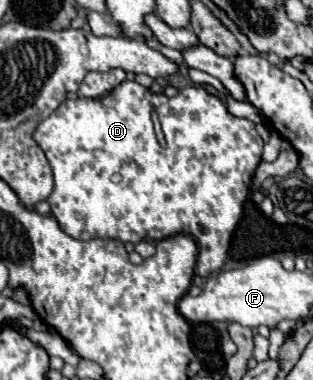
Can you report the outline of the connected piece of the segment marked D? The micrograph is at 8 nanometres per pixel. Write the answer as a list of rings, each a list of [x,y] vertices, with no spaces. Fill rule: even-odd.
[[[126,80],[122,84],[118,84],[116,88],[112,88],[112,92],[104,98],[76,98],[76,100],[64,100],[48,118],[44,118],[38,128],[32,134],[34,142],[44,150],[50,168],[54,172],[54,190],[48,196],[48,204],[52,210],[52,216],[58,220],[60,228],[76,238],[76,240],[90,240],[90,238],[116,238],[122,242],[132,242],[138,244],[142,240],[164,240],[176,234],[190,234],[194,236],[196,244],[198,244],[198,274],[202,278],[218,272],[226,258],[228,258],[228,250],[230,250],[230,238],[234,234],[234,228],[242,216],[242,208],[244,208],[244,200],[250,194],[250,182],[254,176],[254,170],[260,162],[262,156],[262,138],[256,132],[254,124],[244,120],[244,118],[236,118],[226,110],[226,104],[222,98],[208,94],[204,88],[184,88],[180,90],[178,96],[168,98],[164,94],[154,94],[150,88],[144,88],[142,84],[134,82],[134,80]],[[156,126],[160,126],[162,130],[162,140],[158,140],[156,134]]]

